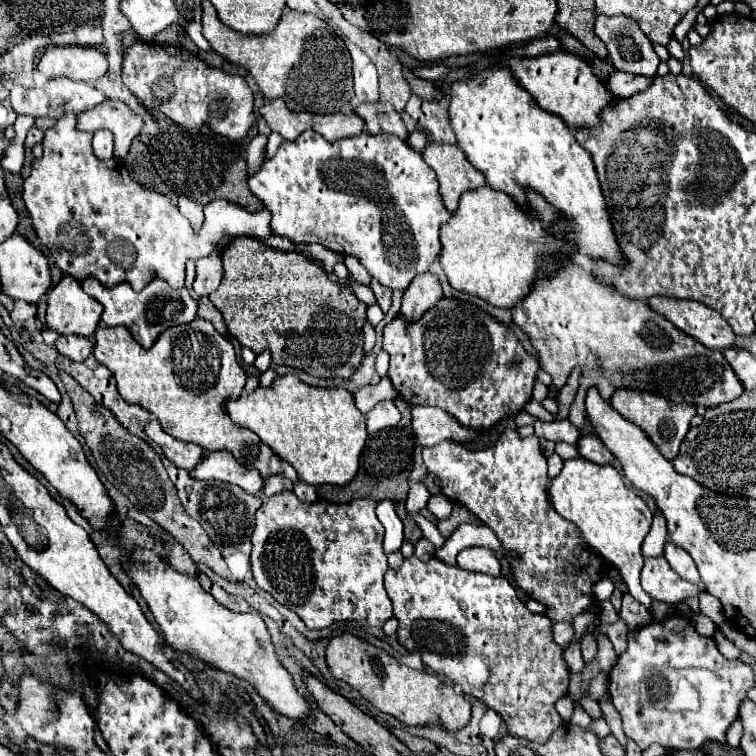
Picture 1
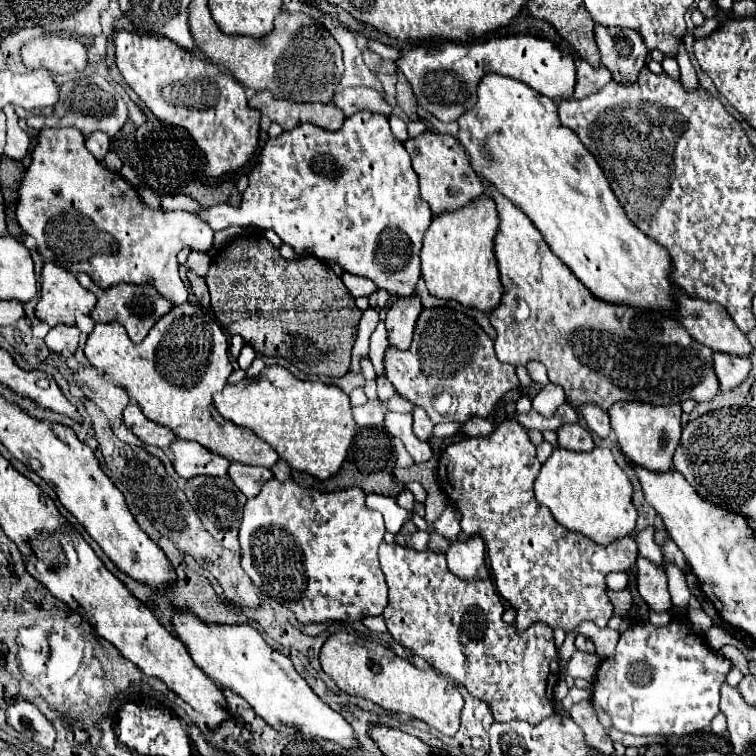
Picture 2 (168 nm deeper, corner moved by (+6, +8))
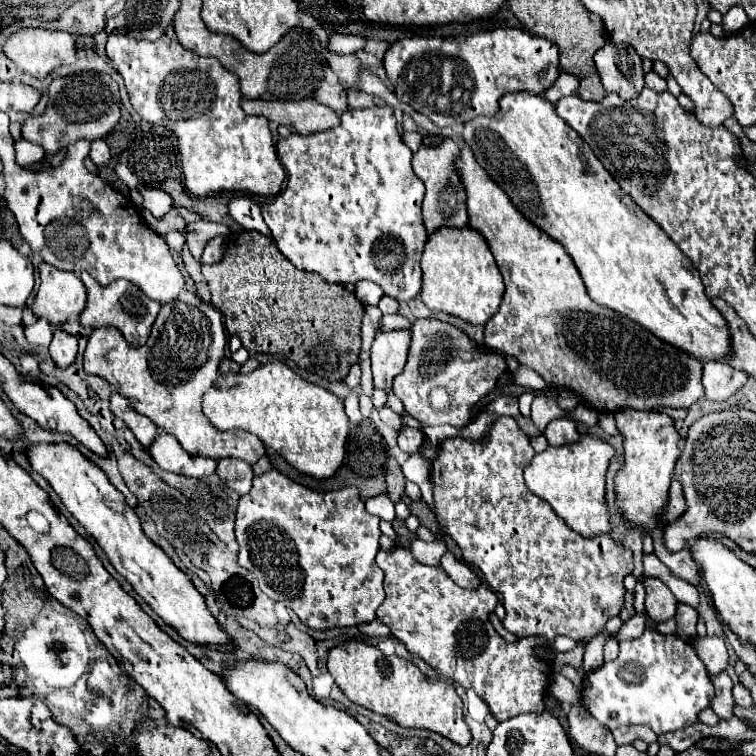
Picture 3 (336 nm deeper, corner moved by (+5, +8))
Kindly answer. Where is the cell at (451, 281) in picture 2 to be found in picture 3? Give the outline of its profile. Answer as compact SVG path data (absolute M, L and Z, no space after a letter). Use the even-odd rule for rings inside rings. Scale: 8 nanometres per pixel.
M439 227L429 235L423 257L423 303L433 311L457 315L473 325L485 325L499 309L503 299L503 279L487 241L471 227Z

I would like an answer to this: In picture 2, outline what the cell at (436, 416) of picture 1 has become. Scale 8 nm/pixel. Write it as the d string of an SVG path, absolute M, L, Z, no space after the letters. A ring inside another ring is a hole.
M414 407L412 415L414 415L414 425L412 425L414 435L416 435L420 441L428 441L434 423L430 423L430 417L426 415L426 411L424 411L422 407Z

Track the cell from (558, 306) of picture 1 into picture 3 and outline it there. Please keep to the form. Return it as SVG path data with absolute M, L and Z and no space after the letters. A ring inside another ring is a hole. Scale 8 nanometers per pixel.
M467 145L461 147L457 169L467 189L469 225L487 239L487 245L505 281L505 295L501 307L485 323L487 347L499 349L501 353L515 357L521 365L535 369L549 385L573 389L587 403L587 407L595 411L657 407L679 409L691 407L693 403L705 397L701 383L703 363L687 351L681 351L679 347L671 347L669 343L661 341L659 337L643 329L639 323L593 303L585 291L577 267L571 263L571 257L565 253L563 245L545 235L545 231L535 227L527 217L523 217L523 213L517 211L507 193L503 193L503 189L475 161Z

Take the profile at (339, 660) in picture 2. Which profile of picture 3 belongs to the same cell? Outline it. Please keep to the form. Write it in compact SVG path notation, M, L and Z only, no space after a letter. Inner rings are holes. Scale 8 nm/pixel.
M343 641L329 651L327 669L339 689L357 705L385 715L401 727L429 729L441 733L457 745L471 741L469 727L463 721L463 701L453 685L445 679L429 679L411 661L401 657L385 657L377 647L363 641Z

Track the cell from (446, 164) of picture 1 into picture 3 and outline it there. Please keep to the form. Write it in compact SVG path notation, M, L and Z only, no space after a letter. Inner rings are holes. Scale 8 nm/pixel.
M445 139L437 147L419 147L413 155L413 171L425 183L425 199L423 199L423 221L429 233L433 233L441 225L449 227L465 227L469 223L467 215L467 193L461 181L461 175L455 167L455 159L459 155L459 145L453 139Z

